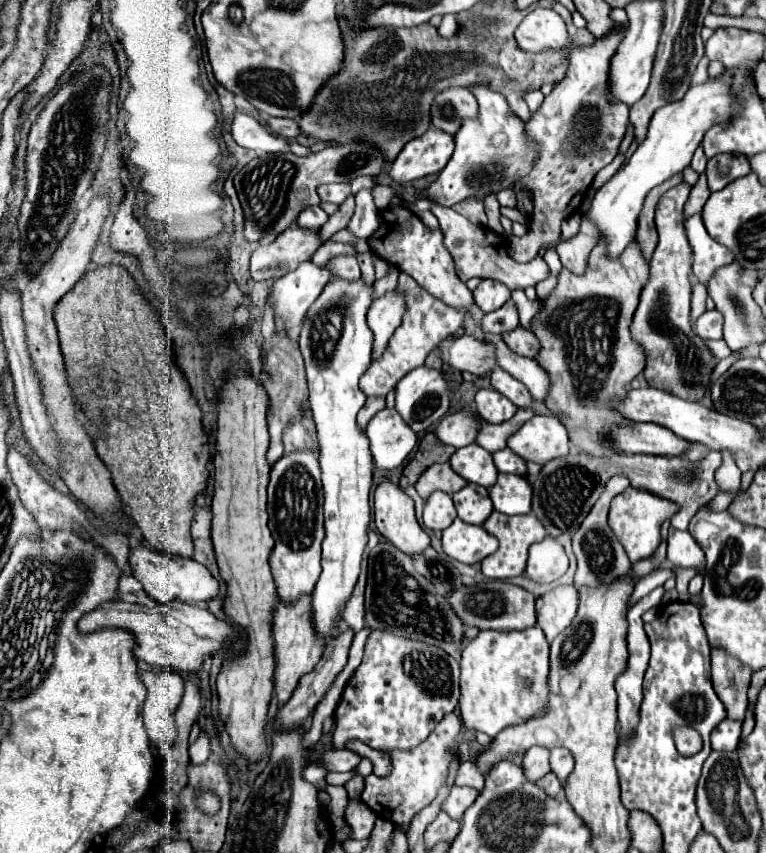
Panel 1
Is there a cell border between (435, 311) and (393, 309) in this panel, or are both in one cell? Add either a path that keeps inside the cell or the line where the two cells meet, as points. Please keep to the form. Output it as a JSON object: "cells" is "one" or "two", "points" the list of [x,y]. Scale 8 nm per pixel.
{"cells":"two","points":[[373,361],[377,361],[384,354],[390,337],[402,324],[402,317],[405,313],[404,296],[402,291],[396,290]]}

